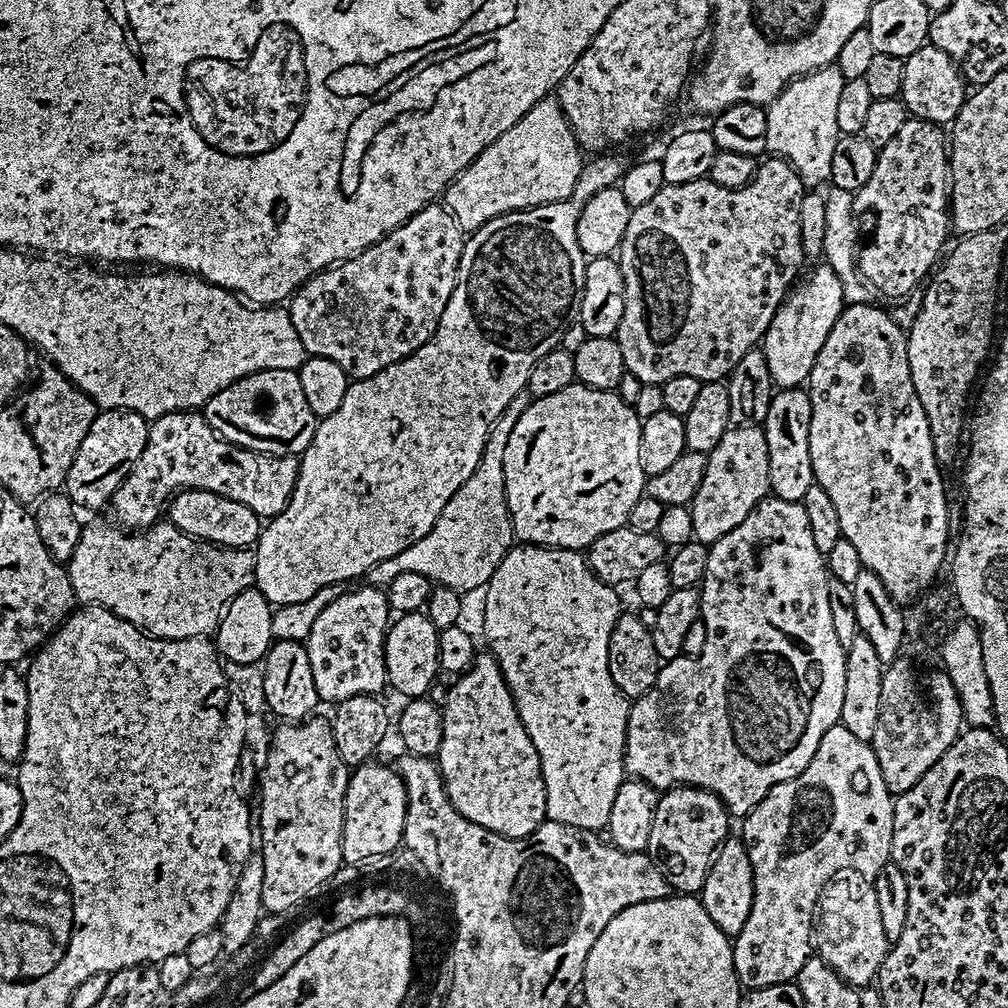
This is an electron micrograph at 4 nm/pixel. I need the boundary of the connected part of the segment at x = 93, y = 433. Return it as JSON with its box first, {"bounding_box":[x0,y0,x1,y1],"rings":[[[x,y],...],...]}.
{"bounding_box":[64,408,149,508],"rings":[[[105,408],[97,411],[90,430],[86,430],[86,438],[78,446],[78,454],[74,454],[74,462],[70,462],[70,470],[64,483],[65,492],[73,503],[80,508],[98,508],[111,501],[118,486],[124,483],[120,472],[127,475],[145,449],[148,441],[149,421],[138,411],[129,408]]]}

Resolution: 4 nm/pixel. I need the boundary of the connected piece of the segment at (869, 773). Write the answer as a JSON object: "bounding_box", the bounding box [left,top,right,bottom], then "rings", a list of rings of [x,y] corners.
{"bounding_box":[732,723,894,989],"rings":[[[839,723],[822,734],[822,742],[818,742],[818,750],[814,750],[814,758],[810,758],[802,774],[771,788],[766,798],[743,817],[742,839],[750,854],[754,902],[746,926],[732,940],[732,961],[741,989],[795,981],[798,970],[802,970],[814,952],[814,909],[824,895],[824,887],[847,872],[875,877],[889,863],[894,834],[893,803],[893,793],[882,782],[882,770],[878,770],[878,758],[874,758],[871,743],[854,738]]]}

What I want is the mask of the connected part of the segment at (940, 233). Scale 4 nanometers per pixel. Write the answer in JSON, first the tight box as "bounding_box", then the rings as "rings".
{"bounding_box":[852,118,949,298],"rings":[[[910,118],[902,126],[902,130],[898,130],[898,134],[894,134],[894,138],[890,138],[890,142],[886,142],[886,146],[877,151],[874,174],[870,174],[870,182],[866,182],[866,186],[859,188],[852,197],[856,228],[862,241],[855,252],[856,267],[860,276],[884,296],[905,298],[919,289],[929,273],[937,267],[949,243],[948,145],[945,133],[943,136],[940,132],[943,131],[935,124]]]}

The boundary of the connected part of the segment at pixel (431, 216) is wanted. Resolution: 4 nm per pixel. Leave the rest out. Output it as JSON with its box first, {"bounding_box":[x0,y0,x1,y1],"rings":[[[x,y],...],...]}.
{"bounding_box":[286,202,466,380],"rings":[[[433,202],[415,212],[409,220],[402,222],[402,226],[398,226],[393,232],[387,232],[377,244],[370,245],[366,251],[359,252],[357,256],[351,256],[349,260],[341,260],[339,264],[334,264],[331,268],[325,268],[323,272],[319,272],[318,275],[311,276],[305,284],[300,285],[297,292],[292,293],[286,304],[288,316],[294,322],[298,336],[302,338],[305,353],[330,358],[334,362],[338,362],[338,366],[342,366],[342,370],[348,373],[352,380],[370,378],[374,374],[386,370],[386,366],[414,354],[414,350],[418,350],[418,346],[422,346],[432,337],[442,318],[442,310],[446,310],[446,302],[450,302],[450,294],[456,285],[456,271],[460,269],[465,239],[466,233],[460,229],[458,222],[447,207],[443,203]]]}

